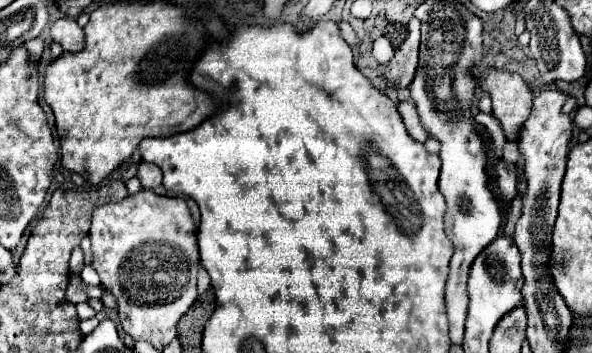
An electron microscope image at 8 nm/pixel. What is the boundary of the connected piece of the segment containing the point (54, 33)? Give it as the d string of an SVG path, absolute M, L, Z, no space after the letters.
M57 19L51 25L51 39L61 43L61 47L65 51L81 51L85 45L85 37L83 37L83 29L77 25L75 19Z

